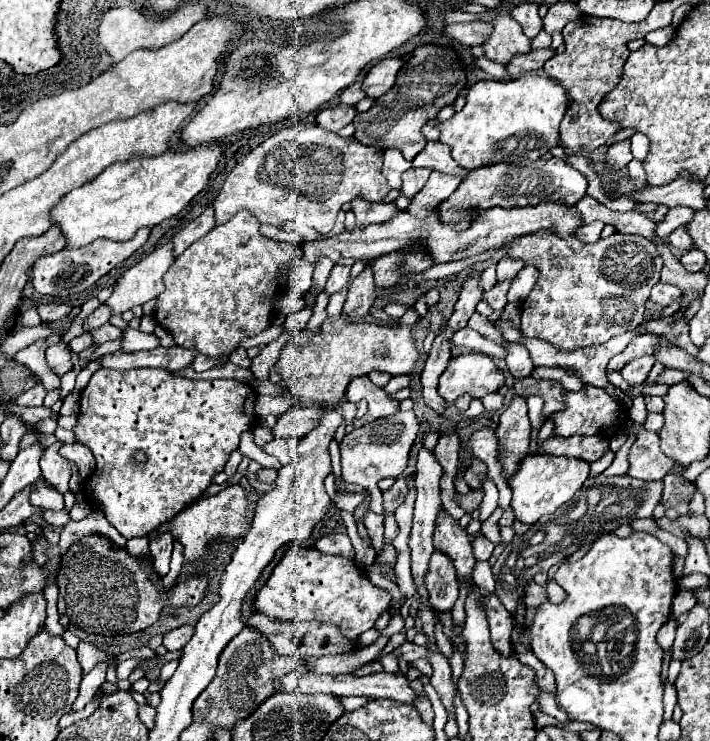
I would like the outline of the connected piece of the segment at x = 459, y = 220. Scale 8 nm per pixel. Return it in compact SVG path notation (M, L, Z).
M538 159L538 161L514 161L514 163L490 163L470 171L458 189L438 205L438 217L442 223L452 223L458 231L464 231L472 223L472 211L484 211L492 207L526 207L530 203L544 203L544 201L558 201L566 199L566 203L578 203L588 189L586 177L570 167L562 159Z

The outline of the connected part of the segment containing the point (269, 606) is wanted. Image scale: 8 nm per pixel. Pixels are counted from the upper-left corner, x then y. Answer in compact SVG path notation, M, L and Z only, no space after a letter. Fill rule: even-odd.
M300 547L288 549L254 601L256 609L272 619L314 619L320 623L336 623L342 633L350 635L352 639L368 631L388 603L390 595L374 587L354 561L338 555L324 555L318 549Z

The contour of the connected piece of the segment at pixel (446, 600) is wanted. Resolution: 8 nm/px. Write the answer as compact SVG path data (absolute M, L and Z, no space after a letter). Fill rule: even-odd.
M434 551L430 559L430 575L426 577L426 589L430 591L430 603L438 611L448 611L458 599L458 577L452 559L442 551Z

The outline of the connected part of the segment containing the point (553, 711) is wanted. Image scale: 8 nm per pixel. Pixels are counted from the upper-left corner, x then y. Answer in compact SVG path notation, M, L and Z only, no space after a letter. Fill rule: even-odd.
M544 691L540 695L540 711L546 713L546 715L550 715L550 717L554 717L554 719L558 719L558 721L562 721L562 723L570 721L568 715L556 705L556 699L554 699L554 695L550 691Z

